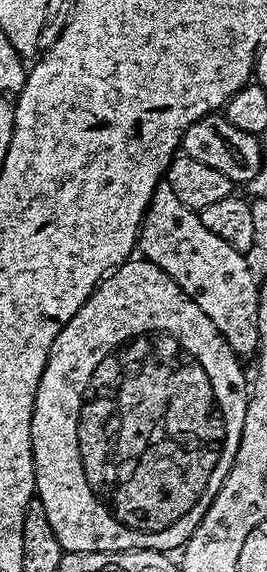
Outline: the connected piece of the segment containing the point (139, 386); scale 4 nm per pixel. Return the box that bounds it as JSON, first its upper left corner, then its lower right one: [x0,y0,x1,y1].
[30,260,250,553]

